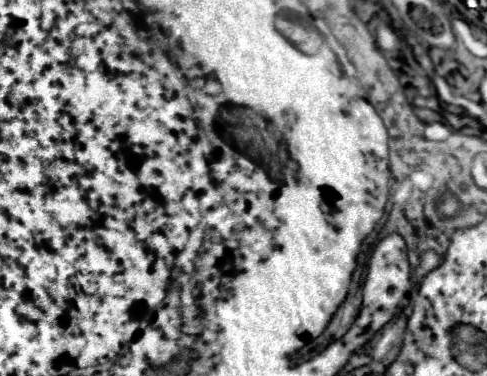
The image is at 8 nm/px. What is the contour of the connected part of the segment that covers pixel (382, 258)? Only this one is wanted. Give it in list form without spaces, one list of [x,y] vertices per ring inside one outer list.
[[[399,234],[385,236],[373,250],[369,258],[369,272],[363,284],[363,310],[351,326],[351,338],[371,338],[381,326],[385,326],[393,314],[401,298],[411,290],[411,266],[407,259],[407,246]]]

